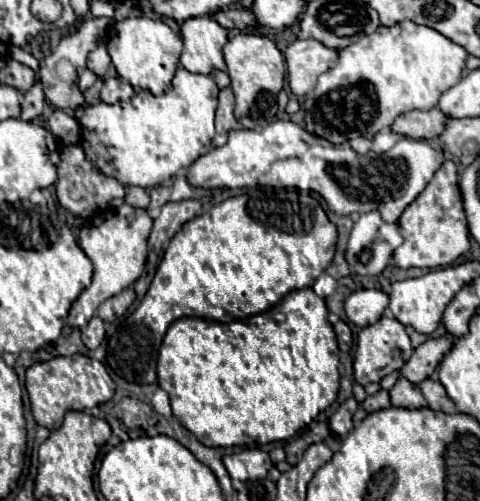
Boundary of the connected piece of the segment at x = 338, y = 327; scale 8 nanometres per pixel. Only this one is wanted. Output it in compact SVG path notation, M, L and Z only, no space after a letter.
M338 321L338 323L334 325L334 331L336 331L336 335L338 335L340 351L342 351L342 353L348 353L350 347L352 347L352 331L350 331L350 327L348 327L344 321Z

